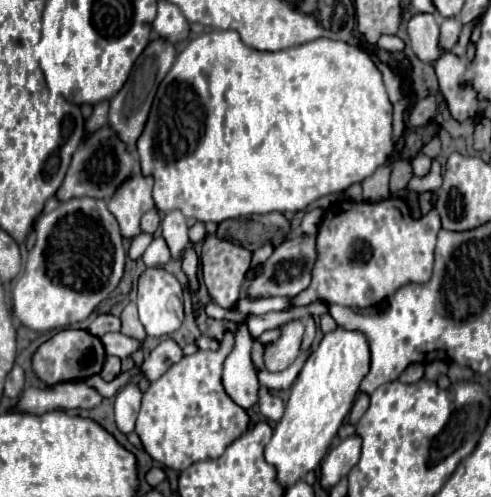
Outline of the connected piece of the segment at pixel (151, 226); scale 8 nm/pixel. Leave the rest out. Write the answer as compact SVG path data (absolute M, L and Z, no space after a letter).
M152 208L150 212L146 212L146 214L142 216L140 226L142 226L142 232L146 232L146 234L156 234L156 232L158 232L158 228L160 228L160 218L158 218L156 208Z

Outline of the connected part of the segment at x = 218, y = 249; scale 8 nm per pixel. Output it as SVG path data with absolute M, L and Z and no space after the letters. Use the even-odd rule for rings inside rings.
M206 236L200 252L204 284L212 300L222 308L232 308L238 300L242 282L250 268L252 252L220 240L218 236Z

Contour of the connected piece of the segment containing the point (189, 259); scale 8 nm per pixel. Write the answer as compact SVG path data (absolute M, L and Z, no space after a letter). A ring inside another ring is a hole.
M188 248L182 256L182 270L188 274L190 278L190 284L192 284L192 290L198 288L198 282L196 282L196 268L198 268L198 256L196 256L196 250L194 248Z

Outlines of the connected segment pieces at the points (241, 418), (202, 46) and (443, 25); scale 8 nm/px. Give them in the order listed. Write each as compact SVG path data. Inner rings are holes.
M225 331L218 350L198 350L192 356L184 356L144 392L136 434L144 450L166 468L186 470L194 462L220 458L226 446L246 432L250 422L246 410L234 404L222 386L224 358L230 354L234 343L232 333Z
M214 30L190 40L190 44L178 54L166 78L160 82L150 116L136 142L136 152L140 158L142 176L154 178L154 202L160 212L180 210L186 218L196 218L198 222L204 224L206 222L220 224L224 220L250 216L250 214L268 214L268 212L294 214L306 210L314 200L326 194L342 192L348 186L362 182L364 178L372 176L380 164L386 162L388 154L392 152L392 104L382 84L382 74L378 72L370 56L366 52L360 52L356 46L330 38L318 38L308 44L286 48L280 52L260 52L246 46L240 40L238 32L234 30ZM284 110L286 110L286 130L282 136L280 124L284 120Z
M458 18L440 20L440 46L451 50L458 42L460 32L462 32L462 22Z

